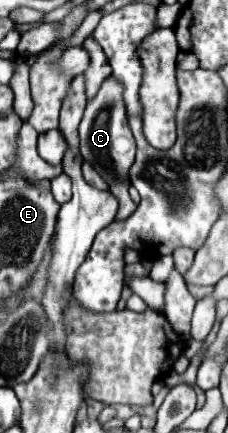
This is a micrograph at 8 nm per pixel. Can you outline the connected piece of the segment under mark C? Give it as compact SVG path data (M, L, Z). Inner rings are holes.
M112 78L104 80L100 92L94 100L88 102L84 110L84 118L80 122L80 154L86 162L90 162L96 172L106 180L106 184L114 184L116 180L128 180L128 172L134 164L136 144L134 136L128 128L126 108L122 100L122 86Z

